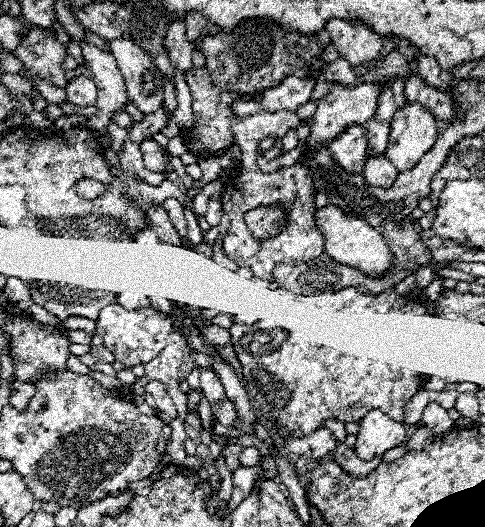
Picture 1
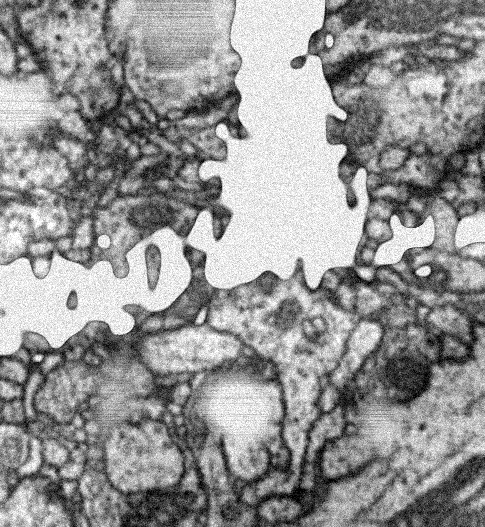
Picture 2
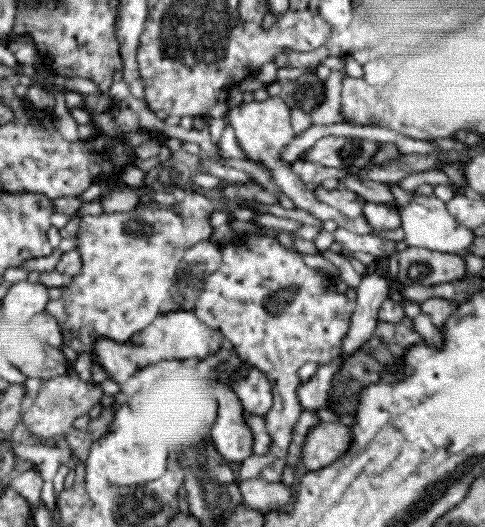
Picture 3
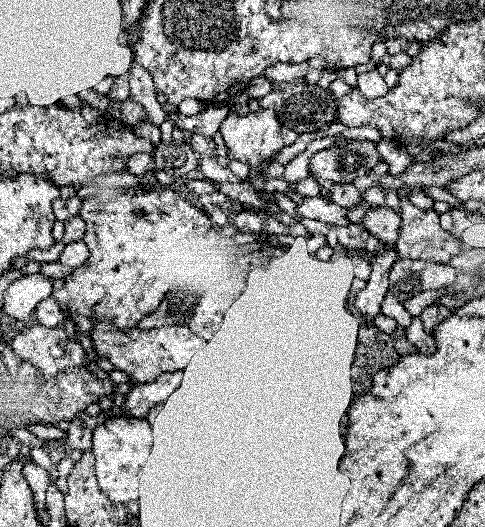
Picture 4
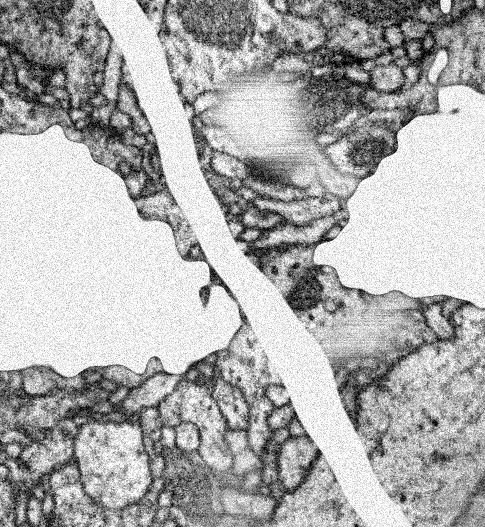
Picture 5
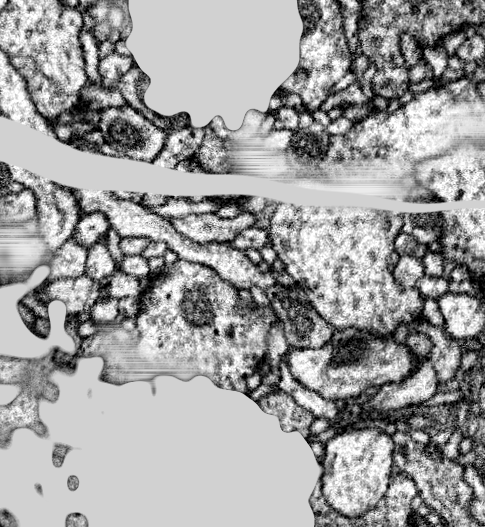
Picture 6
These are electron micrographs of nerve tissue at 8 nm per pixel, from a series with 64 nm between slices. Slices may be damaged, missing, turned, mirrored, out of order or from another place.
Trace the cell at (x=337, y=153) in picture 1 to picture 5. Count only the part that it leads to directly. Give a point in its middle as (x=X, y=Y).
(x=235, y=409)

